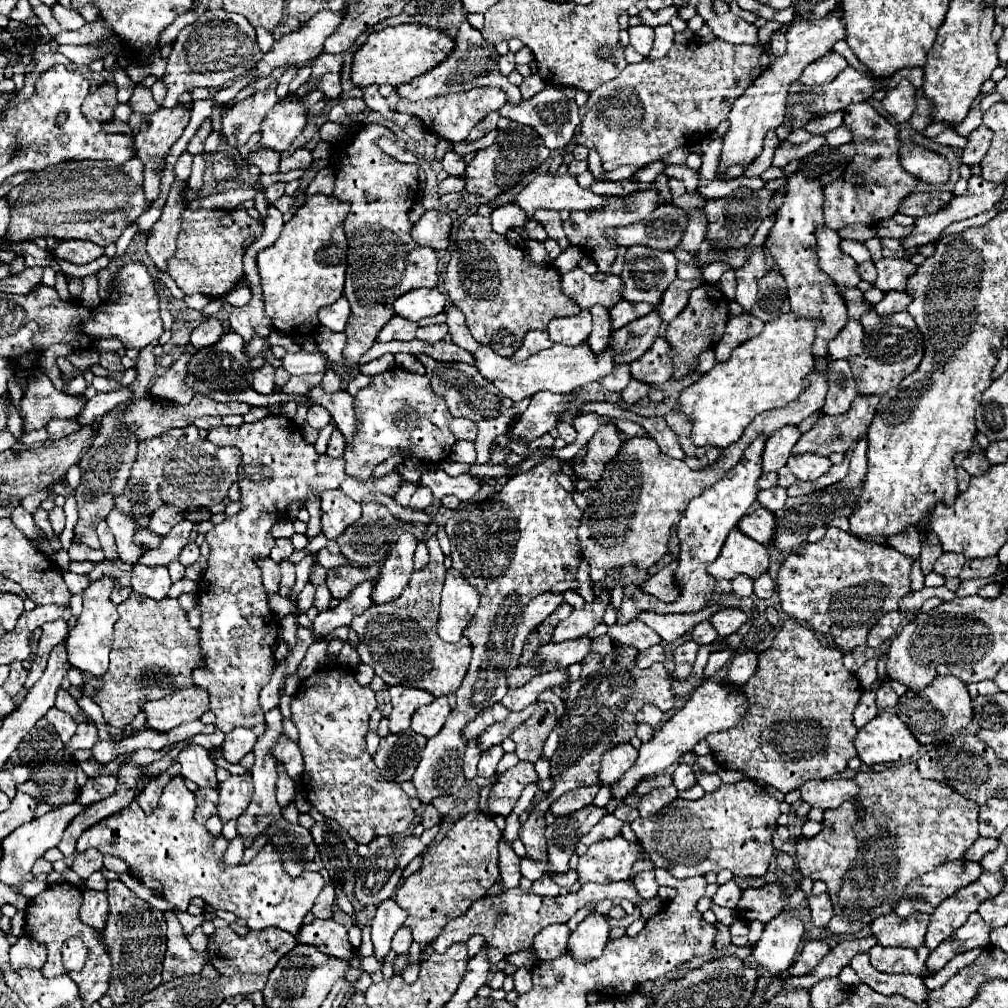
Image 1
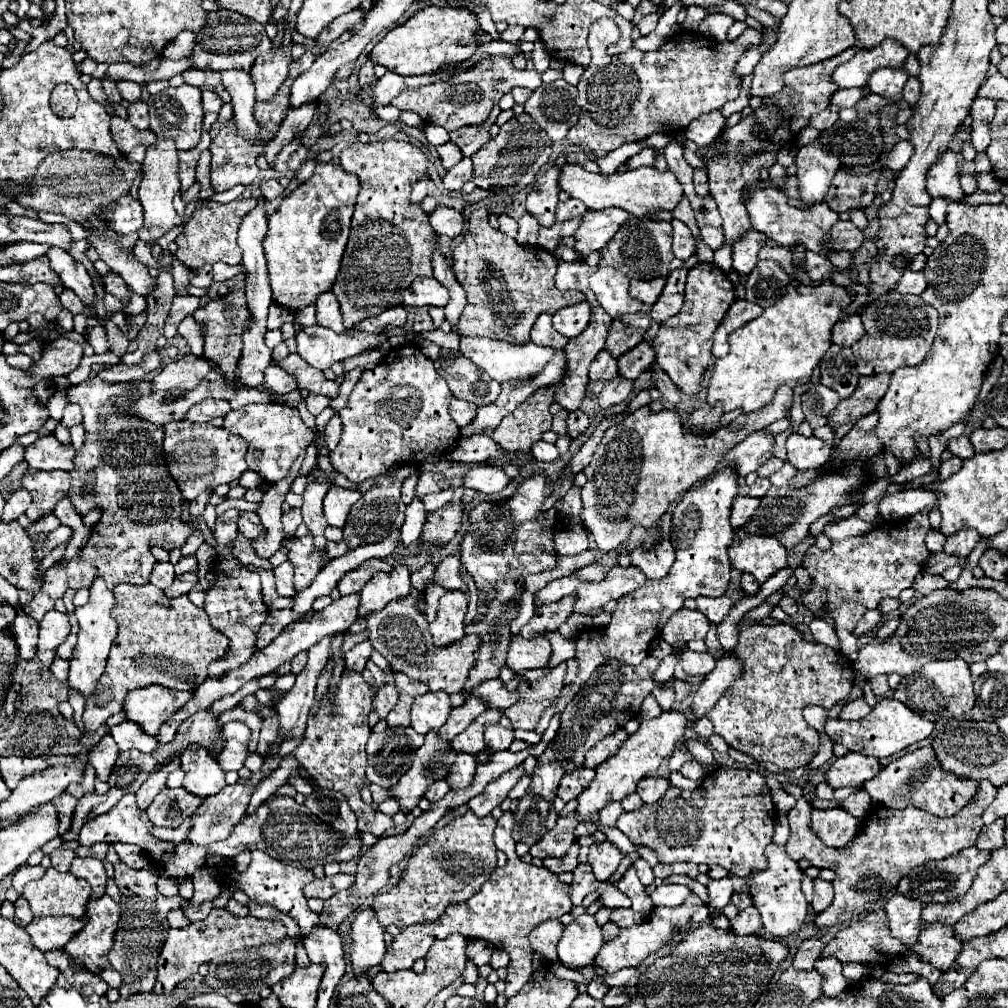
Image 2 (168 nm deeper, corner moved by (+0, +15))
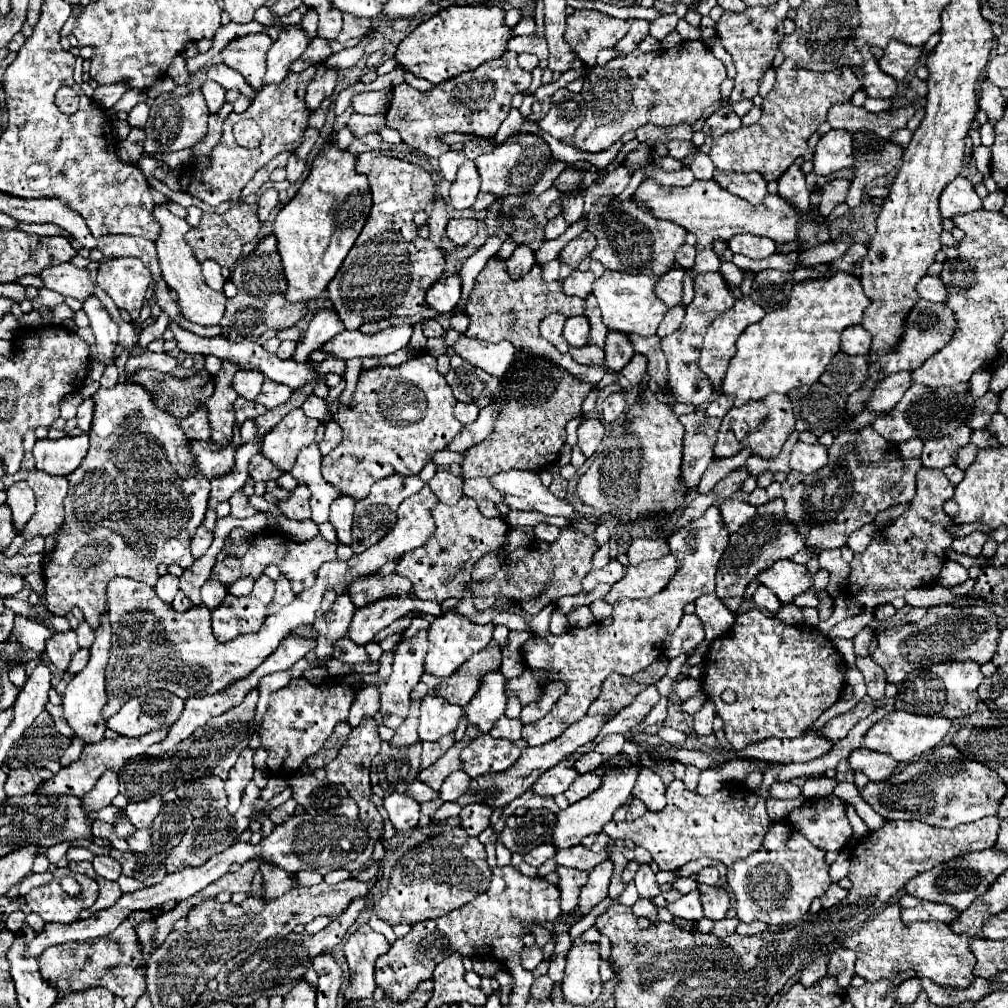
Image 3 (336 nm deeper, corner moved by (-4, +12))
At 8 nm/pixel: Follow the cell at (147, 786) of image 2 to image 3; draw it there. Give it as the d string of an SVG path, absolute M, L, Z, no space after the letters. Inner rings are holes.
M154 795L154 797L144 799L144 801L138 801L138 803L128 803L126 813L128 813L130 821L138 829L148 829L152 825L152 821L154 821L154 815L158 815L162 803L164 803L162 797L160 795Z

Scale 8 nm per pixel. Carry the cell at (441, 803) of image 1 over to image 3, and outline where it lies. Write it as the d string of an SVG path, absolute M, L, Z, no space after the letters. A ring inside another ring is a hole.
M418 779L408 787L408 793L412 793L418 803L432 801L432 799L438 799L438 797L440 797L438 791L432 791L432 787L426 787L426 783L422 783L422 781L418 781Z

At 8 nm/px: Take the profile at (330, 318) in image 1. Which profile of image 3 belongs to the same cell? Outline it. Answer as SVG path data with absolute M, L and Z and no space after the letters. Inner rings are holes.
M320 309L318 313L314 313L310 327L306 331L306 337L300 339L296 351L294 351L294 361L308 361L310 351L318 349L322 343L326 343L328 339L332 339L334 335L342 333L342 321L338 319L338 313L334 309Z

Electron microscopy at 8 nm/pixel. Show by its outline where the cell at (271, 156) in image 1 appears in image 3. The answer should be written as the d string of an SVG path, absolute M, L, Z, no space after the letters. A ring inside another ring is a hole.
M214 63L214 65L208 69L208 79L220 83L226 91L236 89L240 95L244 95L244 97L248 97L248 99L254 99L254 97L256 97L256 93L254 93L254 89L250 87L250 83L246 83L246 79L244 79L238 71L226 67L224 63Z

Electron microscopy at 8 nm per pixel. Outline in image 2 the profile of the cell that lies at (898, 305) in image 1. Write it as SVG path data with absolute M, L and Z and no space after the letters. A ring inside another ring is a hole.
M906 270L902 282L896 288L902 294L922 294L926 290L926 278L922 272L914 272L914 270Z

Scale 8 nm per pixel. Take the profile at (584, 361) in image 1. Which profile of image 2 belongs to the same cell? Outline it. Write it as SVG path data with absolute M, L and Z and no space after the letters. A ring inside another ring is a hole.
M460 336L460 352L464 352L464 356L474 362L478 368L482 368L484 372L488 372L494 380L526 380L530 376L536 376L550 360L554 348L538 348L534 342L530 344L506 344L500 340L492 340L492 338L466 338Z

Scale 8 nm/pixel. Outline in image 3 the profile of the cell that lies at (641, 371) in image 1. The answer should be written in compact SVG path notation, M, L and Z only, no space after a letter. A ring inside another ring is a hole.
M636 353L630 359L630 363L622 371L618 371L618 383L622 389L632 389L634 385L640 385L644 373L646 373L646 357Z

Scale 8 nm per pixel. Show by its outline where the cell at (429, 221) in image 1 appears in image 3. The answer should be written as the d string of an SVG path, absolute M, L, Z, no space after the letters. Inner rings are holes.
M450 219L446 235L454 245L466 245L476 235L476 219Z

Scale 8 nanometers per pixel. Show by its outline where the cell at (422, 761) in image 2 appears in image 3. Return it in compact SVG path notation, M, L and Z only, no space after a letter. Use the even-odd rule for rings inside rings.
M394 793L384 797L384 807L398 833L418 825L420 803L416 803L416 799L412 799L408 793Z

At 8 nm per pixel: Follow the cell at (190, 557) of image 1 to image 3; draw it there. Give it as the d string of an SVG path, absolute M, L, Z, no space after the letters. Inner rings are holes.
M198 527L192 541L190 541L190 549L192 549L192 557L200 559L206 549L212 545L212 533L208 533L204 527Z

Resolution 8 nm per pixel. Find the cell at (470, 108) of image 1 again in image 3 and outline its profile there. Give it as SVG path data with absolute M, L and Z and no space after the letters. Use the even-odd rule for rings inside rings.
M506 51L498 59L486 61L474 71L466 71L466 75L458 75L446 83L434 85L424 93L406 83L396 85L392 105L386 113L386 125L400 131L402 141L410 149L422 151L430 157L438 157L448 151L448 145L438 141L438 137L444 133L474 133L478 137L496 135L500 123L508 115L508 99L516 93L524 93L532 83L530 71L520 69L516 57L516 53Z

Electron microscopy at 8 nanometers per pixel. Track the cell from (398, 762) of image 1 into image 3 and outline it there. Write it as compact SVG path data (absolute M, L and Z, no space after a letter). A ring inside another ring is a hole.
M382 741L382 749L370 767L372 791L380 797L396 791L404 793L418 777L420 753L422 741L412 743L410 747L394 747L388 741Z

